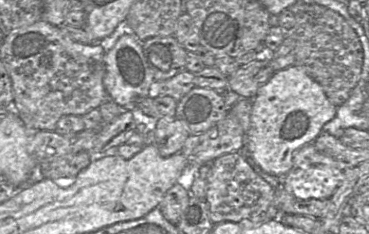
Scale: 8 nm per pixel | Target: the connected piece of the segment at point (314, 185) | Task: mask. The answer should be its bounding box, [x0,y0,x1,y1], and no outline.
[282,143,342,200]

